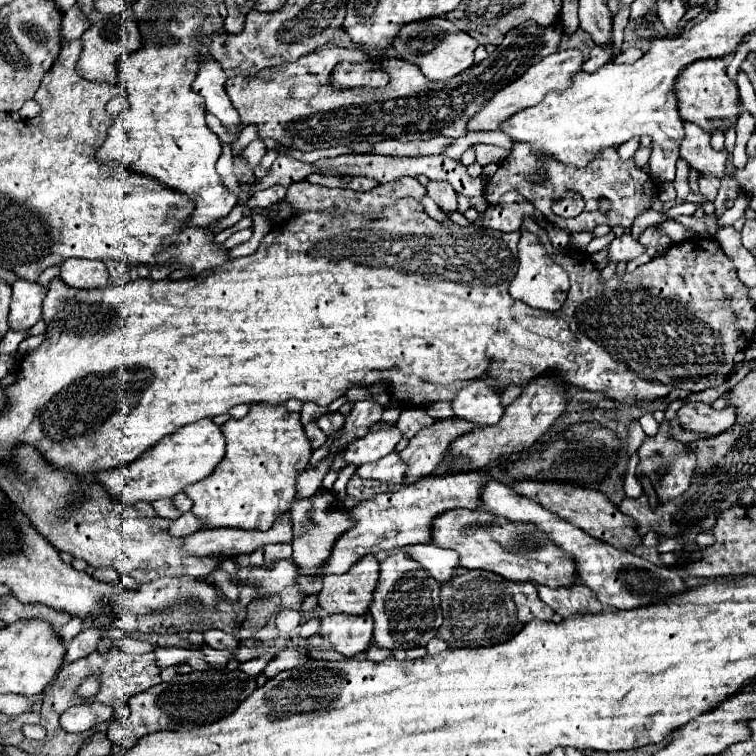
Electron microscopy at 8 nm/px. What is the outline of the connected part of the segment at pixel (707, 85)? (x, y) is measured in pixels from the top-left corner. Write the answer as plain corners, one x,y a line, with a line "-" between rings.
699,59
691,65
687,65
687,69
683,69
683,73
677,75
675,79
675,87
673,93
677,97
677,109
679,115
685,121
693,121
699,127
703,127
707,133
713,133
717,129
727,129
727,127
719,127
719,125
711,125
707,123
709,119
729,119
731,123
737,121
739,117
739,109
737,109
737,101
739,101
739,93
737,93
737,85
735,81
731,81
727,77
727,65
725,59

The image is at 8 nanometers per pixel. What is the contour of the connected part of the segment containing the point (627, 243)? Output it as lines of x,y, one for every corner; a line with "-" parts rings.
621,235
621,237
615,237
613,241
611,241
611,245
609,245
609,249
607,249
607,261
611,263
621,263
621,261
625,261
625,263
629,263
631,259
635,259
635,257
639,257
641,253
645,253
645,247
639,243
639,241
635,241
631,235

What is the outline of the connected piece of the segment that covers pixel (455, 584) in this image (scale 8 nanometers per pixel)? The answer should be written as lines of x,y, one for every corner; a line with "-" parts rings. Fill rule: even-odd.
459,571
453,579
441,585
441,597
445,617
435,637
447,641
451,649
491,647
495,643
511,639
531,619
551,621
555,613
547,605
543,605
537,595
537,585
533,581
507,581
487,571
-
479,587
483,587
483,601
481,593
477,591

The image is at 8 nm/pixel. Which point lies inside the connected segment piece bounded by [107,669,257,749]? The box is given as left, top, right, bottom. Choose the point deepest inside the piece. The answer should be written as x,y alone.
200,697

